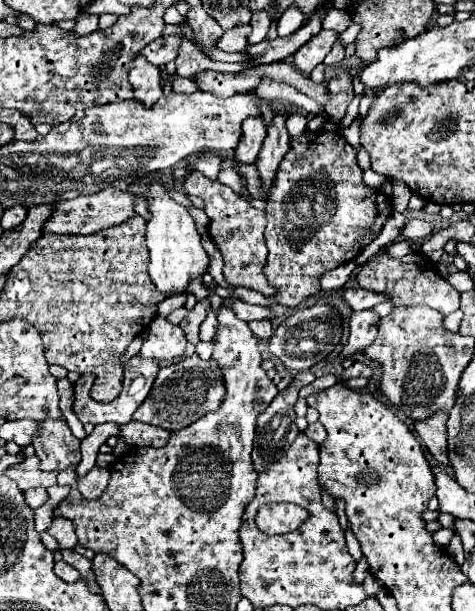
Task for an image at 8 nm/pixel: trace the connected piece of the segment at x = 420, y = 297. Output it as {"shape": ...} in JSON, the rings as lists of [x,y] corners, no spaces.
{"shape":[[[387,252],[373,256],[357,274],[361,288],[385,294],[393,306],[429,306],[443,316],[449,316],[459,308],[459,292],[439,274],[437,266],[419,252],[411,252],[403,258],[393,258]]]}

